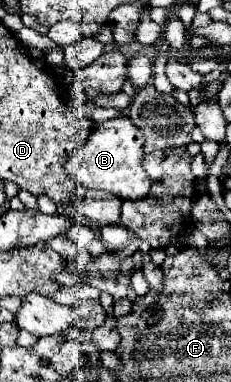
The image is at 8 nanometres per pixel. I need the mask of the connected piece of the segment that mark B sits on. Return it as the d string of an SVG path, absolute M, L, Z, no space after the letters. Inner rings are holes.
M127 116L107 120L91 130L89 140L81 150L73 154L65 170L83 188L109 190L117 194L121 200L143 200L151 186L151 180L145 168L141 166L143 142L145 142L143 132Z

